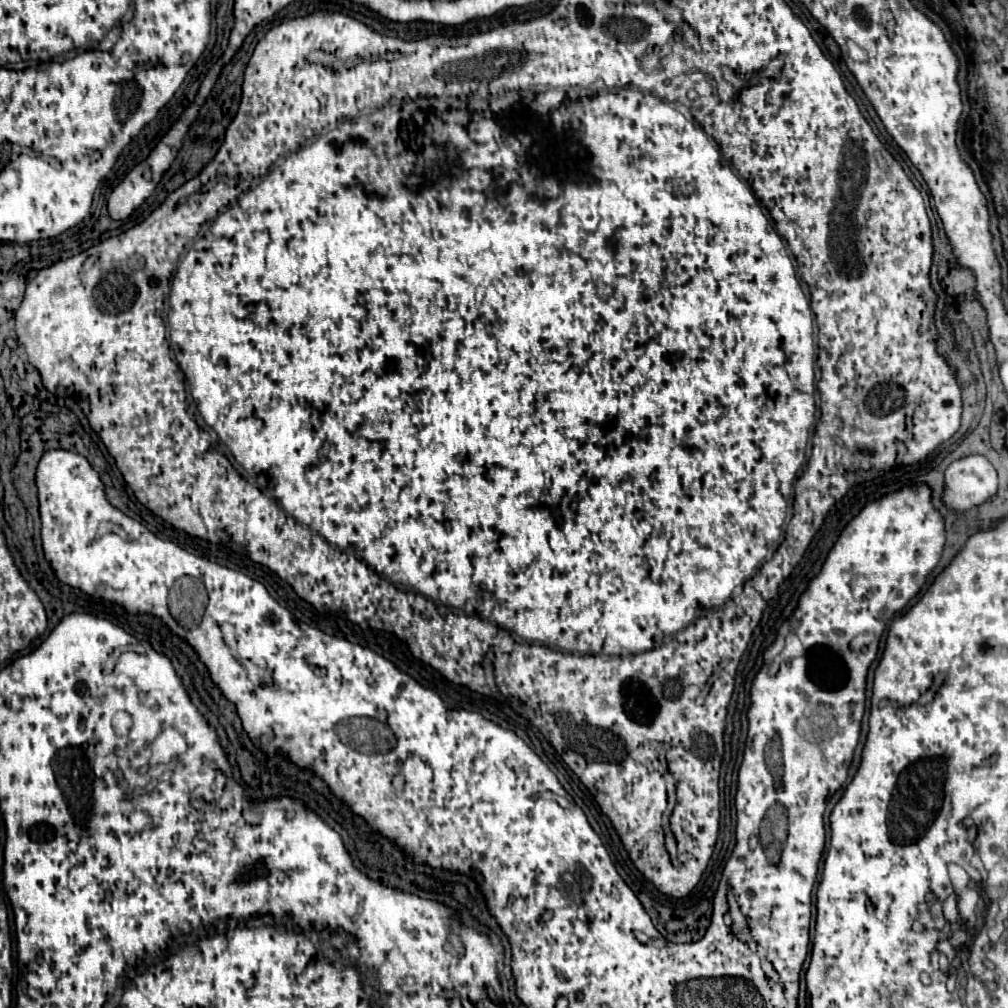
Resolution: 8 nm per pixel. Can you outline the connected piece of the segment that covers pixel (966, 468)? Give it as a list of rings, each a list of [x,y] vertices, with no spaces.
[[[968,455],[946,469],[942,503],[952,513],[964,513],[990,501],[996,491],[998,475],[994,465],[984,455]]]

